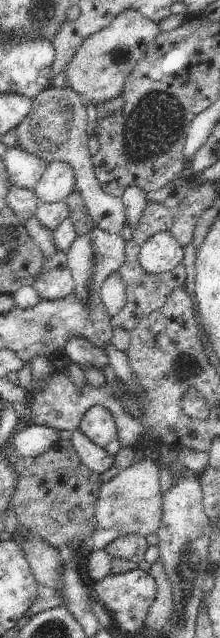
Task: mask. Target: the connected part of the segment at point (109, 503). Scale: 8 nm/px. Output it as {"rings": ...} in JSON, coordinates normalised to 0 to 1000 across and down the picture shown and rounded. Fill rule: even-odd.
{"rings":[[[650,718],[545,740],[450,770],[432,795],[436,829],[386,853],[418,865],[482,861],[527,843],[595,835],[636,835],[655,842],[714,835],[732,821],[741,774],[723,768],[718,723]]]}

